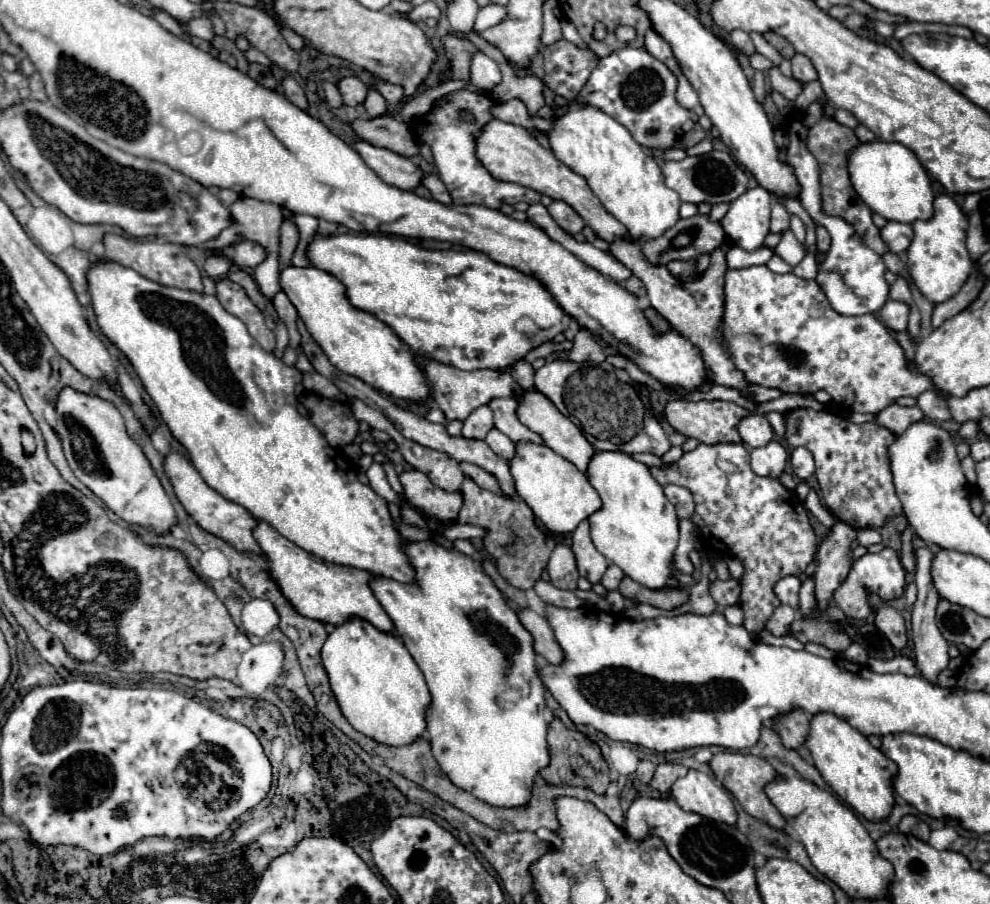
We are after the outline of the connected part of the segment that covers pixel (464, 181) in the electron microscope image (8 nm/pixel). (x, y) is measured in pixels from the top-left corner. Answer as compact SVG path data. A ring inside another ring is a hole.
M458 91L458 93L448 95L448 103L444 107L434 107L424 117L412 121L412 129L418 137L418 141L430 145L432 155L434 155L434 165L438 169L442 183L446 185L446 189L452 197L452 203L456 203L456 205L476 203L476 205L484 205L490 209L500 209L506 203L516 205L520 201L526 201L530 205L538 203L540 193L536 193L534 189L516 185L516 183L496 181L474 155L476 131L480 131L480 127L492 119L490 105L492 105L492 99L488 99L486 95L478 95L478 93L470 93L470 91ZM462 113L470 113L474 119L466 121L462 117Z

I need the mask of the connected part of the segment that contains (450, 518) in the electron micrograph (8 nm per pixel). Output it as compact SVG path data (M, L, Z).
M416 469L400 473L400 483L406 499L418 511L434 517L442 525L452 525L458 519L458 511L462 507L460 493L448 493L440 487L434 487L430 479Z

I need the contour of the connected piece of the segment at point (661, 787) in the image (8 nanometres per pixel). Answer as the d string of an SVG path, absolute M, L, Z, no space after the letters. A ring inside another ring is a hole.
M660 763L656 773L654 773L654 779L650 781L650 785L654 789L658 789L660 793L666 793L670 791L670 787L674 785L676 779L684 777L688 773L688 769L684 765L672 765L672 763Z

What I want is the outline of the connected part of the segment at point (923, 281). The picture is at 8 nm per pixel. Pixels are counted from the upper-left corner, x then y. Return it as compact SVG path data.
M938 195L934 201L934 217L928 221L914 221L912 227L914 227L914 239L908 247L908 273L910 273L912 281L916 283L916 287L920 289L920 293L928 301L932 301L934 305L944 303L962 289L962 285L966 283L970 269L972 269L972 259L966 251L966 217L962 215L962 209L954 203L952 197Z

